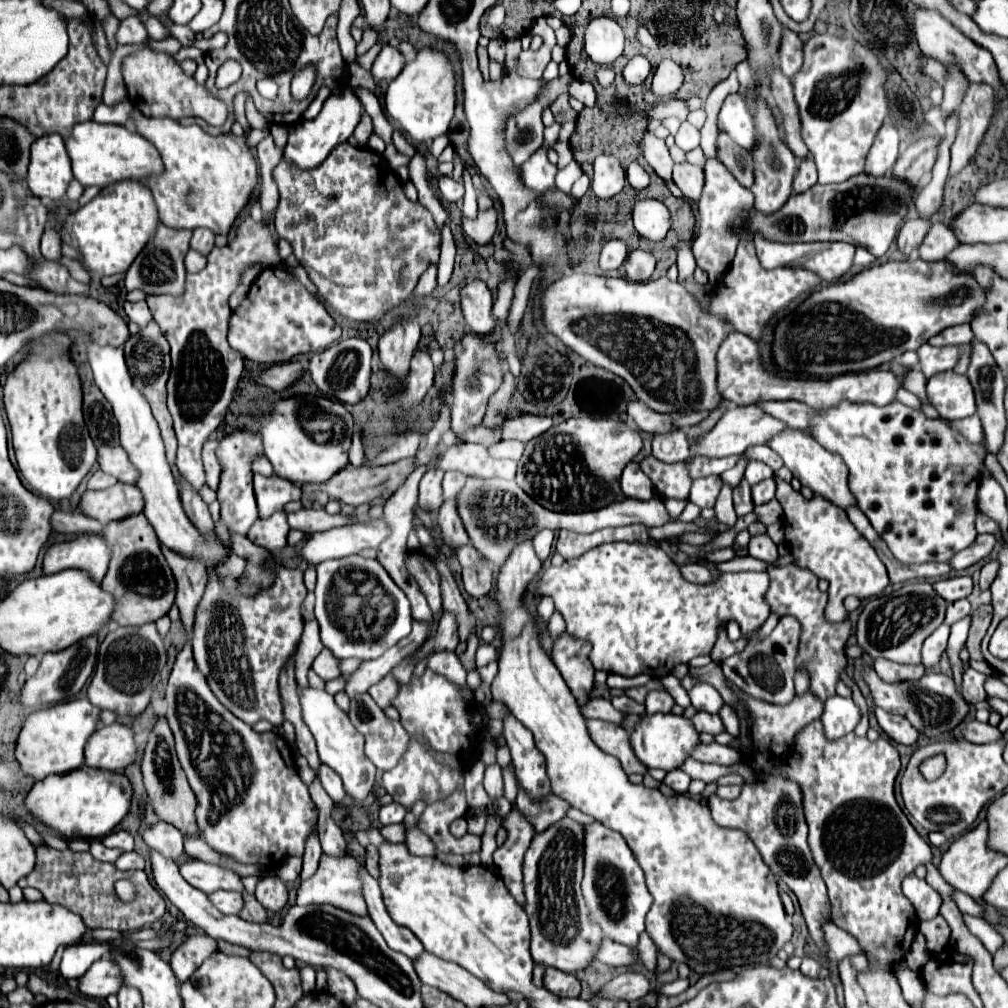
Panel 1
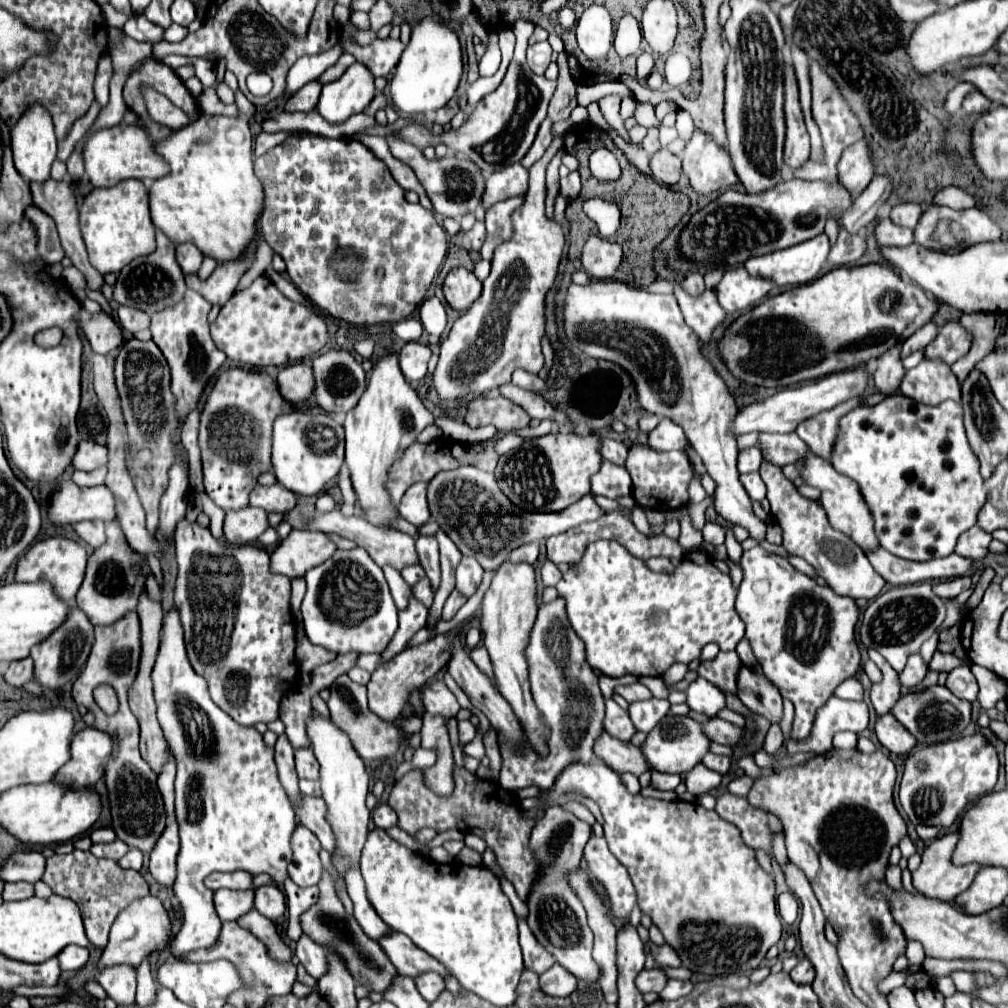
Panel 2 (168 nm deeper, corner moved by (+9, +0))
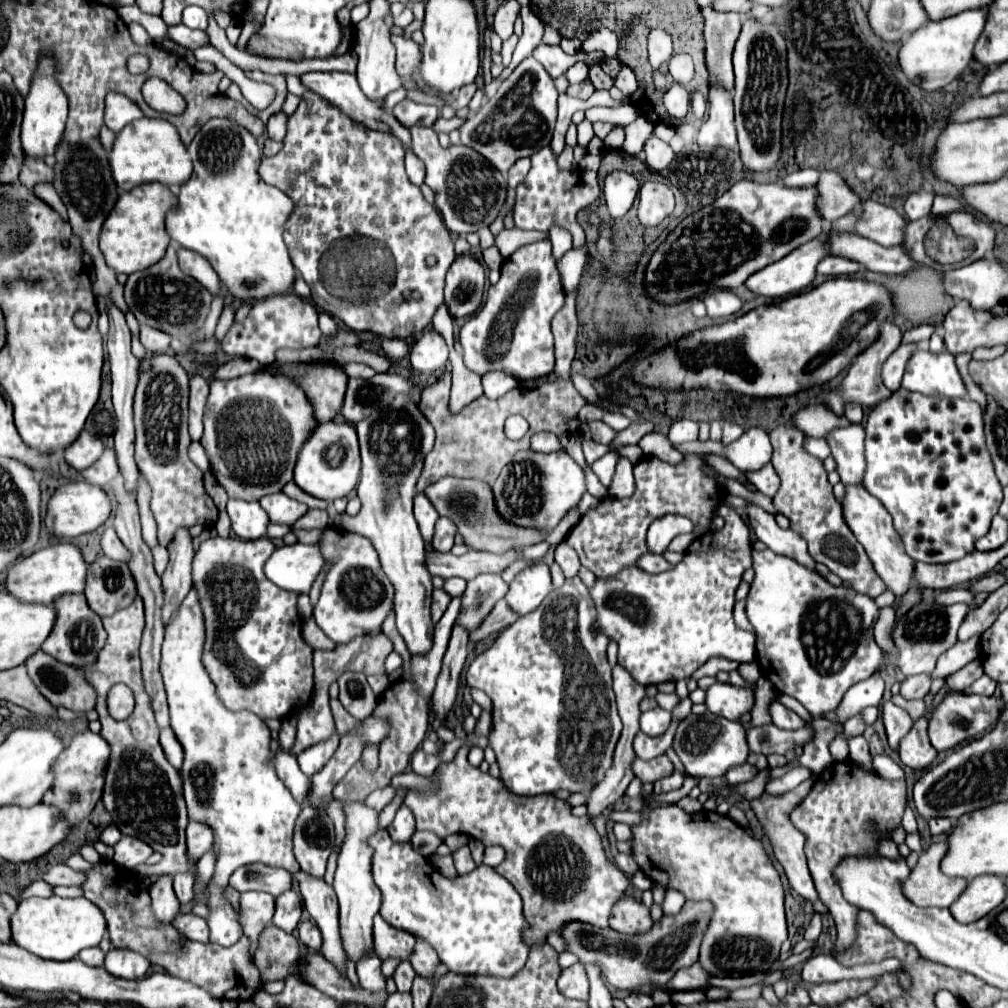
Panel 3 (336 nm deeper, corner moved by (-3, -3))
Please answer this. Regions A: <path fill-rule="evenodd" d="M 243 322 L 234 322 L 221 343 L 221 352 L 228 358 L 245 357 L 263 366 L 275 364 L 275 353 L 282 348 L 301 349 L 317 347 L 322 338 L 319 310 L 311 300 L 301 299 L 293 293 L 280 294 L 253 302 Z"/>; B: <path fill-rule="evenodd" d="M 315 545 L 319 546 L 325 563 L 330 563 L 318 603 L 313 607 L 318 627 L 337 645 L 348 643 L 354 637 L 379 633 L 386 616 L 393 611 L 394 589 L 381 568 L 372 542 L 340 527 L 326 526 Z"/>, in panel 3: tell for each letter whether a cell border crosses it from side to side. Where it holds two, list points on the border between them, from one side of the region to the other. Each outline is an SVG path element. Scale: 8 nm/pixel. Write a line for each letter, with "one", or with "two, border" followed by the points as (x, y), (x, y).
A: one
B: one

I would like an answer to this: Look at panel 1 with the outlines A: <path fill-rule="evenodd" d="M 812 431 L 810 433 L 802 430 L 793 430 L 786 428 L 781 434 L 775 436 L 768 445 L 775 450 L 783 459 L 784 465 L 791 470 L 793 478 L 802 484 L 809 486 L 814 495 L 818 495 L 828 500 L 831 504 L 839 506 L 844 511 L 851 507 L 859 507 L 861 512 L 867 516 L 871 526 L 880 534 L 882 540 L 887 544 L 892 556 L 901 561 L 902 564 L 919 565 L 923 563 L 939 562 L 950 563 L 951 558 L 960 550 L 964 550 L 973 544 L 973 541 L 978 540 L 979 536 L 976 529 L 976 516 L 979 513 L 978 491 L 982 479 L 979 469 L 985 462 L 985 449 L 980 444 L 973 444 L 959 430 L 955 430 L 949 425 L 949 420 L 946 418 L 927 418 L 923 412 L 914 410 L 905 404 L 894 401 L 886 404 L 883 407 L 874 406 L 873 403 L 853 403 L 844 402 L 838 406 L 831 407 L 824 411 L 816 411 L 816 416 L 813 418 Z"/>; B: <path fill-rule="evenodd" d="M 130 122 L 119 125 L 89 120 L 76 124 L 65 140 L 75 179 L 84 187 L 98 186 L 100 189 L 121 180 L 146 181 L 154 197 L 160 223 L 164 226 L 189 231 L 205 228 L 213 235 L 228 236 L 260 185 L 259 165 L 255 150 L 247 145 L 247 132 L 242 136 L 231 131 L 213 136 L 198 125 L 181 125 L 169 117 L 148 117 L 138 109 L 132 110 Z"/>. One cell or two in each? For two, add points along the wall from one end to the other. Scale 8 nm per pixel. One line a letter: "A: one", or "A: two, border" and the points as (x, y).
A: two, border (809, 435), (841, 458), (848, 472), (848, 487), (858, 506)
B: two, border (132, 123), (156, 149), (163, 164), (160, 174), (152, 174), (145, 180)

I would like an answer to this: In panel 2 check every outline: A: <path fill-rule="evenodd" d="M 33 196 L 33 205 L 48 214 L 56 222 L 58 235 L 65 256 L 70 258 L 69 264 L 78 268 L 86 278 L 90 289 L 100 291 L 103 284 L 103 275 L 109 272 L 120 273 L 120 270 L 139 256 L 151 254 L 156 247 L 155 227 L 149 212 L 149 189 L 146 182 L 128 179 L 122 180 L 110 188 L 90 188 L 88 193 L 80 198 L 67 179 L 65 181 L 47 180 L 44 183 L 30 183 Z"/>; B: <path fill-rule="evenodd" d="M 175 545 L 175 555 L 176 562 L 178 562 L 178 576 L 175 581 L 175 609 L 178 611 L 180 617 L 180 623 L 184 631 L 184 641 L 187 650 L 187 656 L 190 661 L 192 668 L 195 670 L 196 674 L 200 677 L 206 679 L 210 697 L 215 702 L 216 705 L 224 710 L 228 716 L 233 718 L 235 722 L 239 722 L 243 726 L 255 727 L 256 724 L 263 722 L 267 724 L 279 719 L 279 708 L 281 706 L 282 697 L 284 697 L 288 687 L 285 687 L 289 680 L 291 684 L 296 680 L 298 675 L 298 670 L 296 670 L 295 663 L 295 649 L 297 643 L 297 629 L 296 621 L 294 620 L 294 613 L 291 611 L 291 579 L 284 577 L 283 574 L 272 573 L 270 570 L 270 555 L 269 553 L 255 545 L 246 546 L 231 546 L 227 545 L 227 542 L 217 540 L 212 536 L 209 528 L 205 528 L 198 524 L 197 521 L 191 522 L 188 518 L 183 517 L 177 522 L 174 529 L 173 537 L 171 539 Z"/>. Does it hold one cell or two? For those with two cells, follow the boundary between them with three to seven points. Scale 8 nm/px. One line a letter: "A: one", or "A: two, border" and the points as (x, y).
A: two, border (80, 198), (75, 208), (87, 259), (103, 274)
B: one

